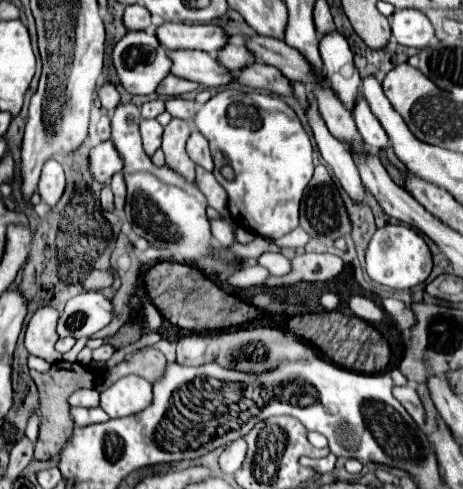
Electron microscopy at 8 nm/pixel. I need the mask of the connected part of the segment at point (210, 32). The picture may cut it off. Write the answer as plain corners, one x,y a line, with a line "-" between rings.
166,22
156,28
160,44
168,50
202,50
212,56
218,54
228,44
228,34
224,28
214,24
178,24

